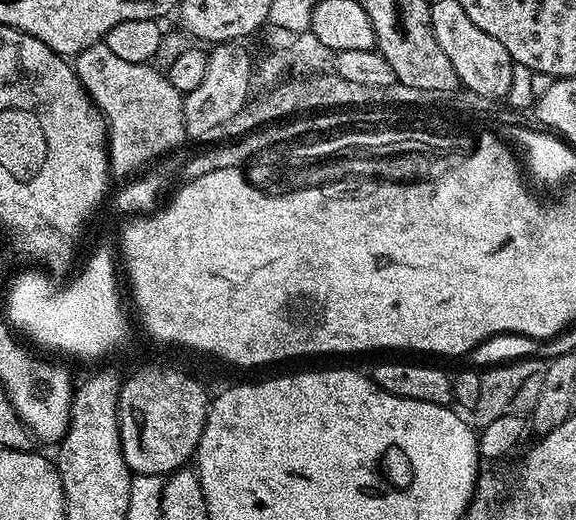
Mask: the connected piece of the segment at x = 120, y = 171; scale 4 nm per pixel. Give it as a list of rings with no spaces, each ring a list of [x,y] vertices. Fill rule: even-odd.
[[[104,42],[92,44],[78,52],[73,60],[74,72],[83,89],[97,109],[106,118],[107,147],[109,150],[110,175],[118,180],[130,179],[141,166],[177,147],[186,139],[184,95],[175,90],[168,77],[154,65],[124,61],[112,53]]]

